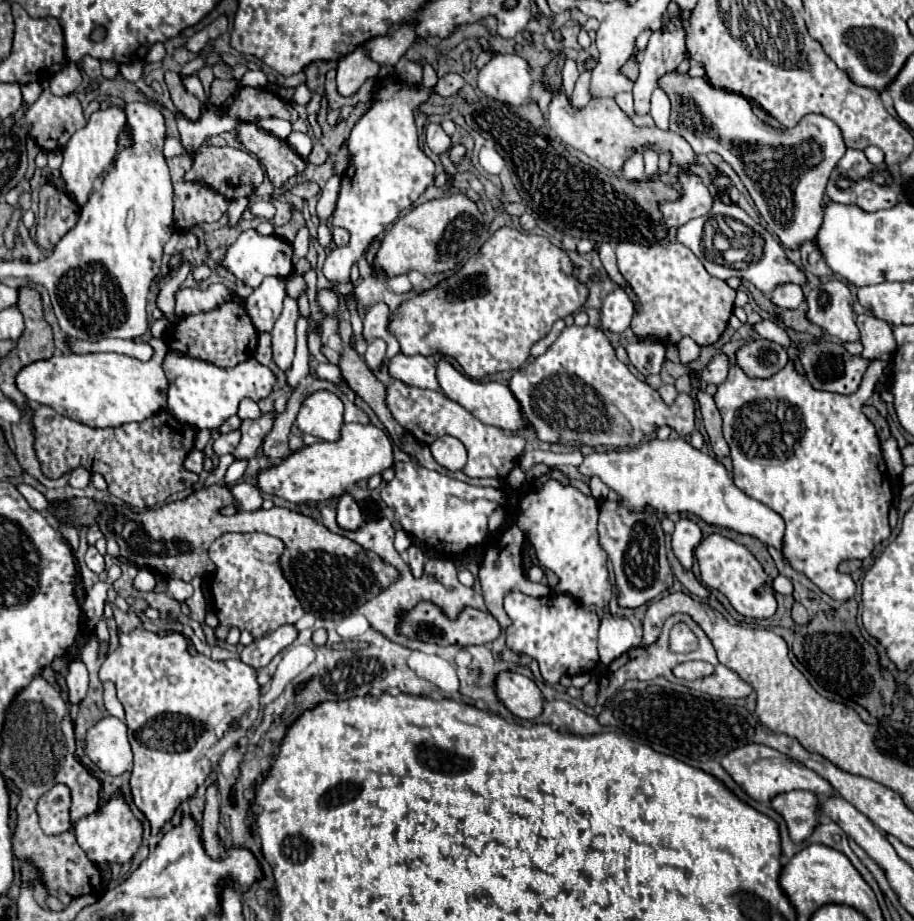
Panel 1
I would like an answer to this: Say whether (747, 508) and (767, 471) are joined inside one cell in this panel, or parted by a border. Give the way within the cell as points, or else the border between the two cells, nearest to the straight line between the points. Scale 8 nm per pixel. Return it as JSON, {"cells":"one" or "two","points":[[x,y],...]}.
{"cells":"two","points":[[732,476],[735,485],[745,495],[760,501],[763,505],[767,505],[769,509],[779,513],[785,520],[786,531],[782,552]]}

